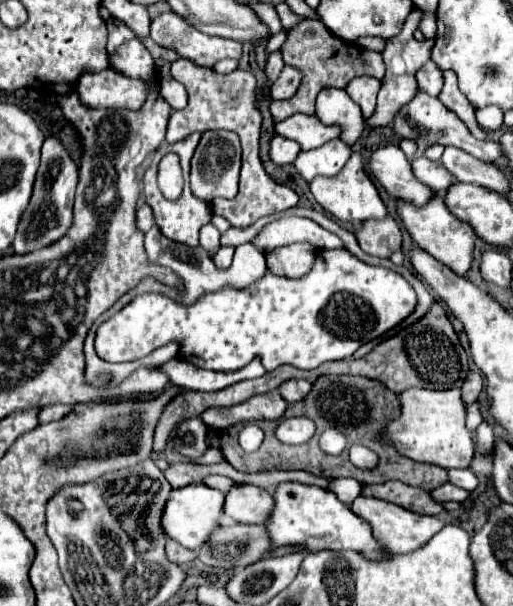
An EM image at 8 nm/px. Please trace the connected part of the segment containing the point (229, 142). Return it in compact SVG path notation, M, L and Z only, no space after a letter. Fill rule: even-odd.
M227 130L203 132L203 138L191 160L191 192L205 202L211 202L213 198L235 198L239 184L239 168L241 144L237 134Z

